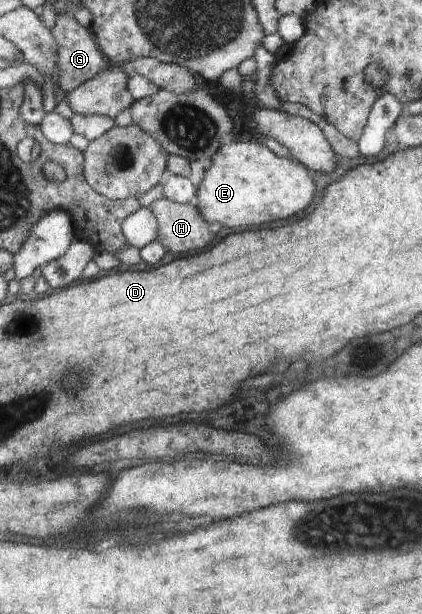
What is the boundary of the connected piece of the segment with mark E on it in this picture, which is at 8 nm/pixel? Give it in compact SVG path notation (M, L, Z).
M226 140L203 176L199 210L207 222L219 222L227 228L261 226L301 214L313 202L315 190L313 178L297 160L281 158L265 144Z

